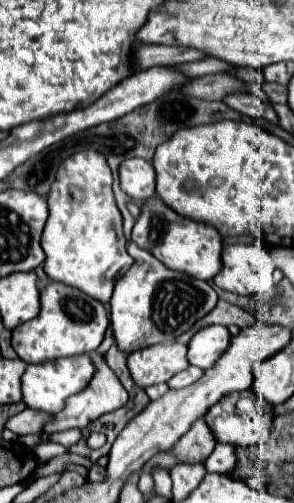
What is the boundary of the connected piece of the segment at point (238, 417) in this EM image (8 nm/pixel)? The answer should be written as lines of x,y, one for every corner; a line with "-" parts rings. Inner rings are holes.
247,389
243,393
229,393
227,397
223,397
203,415
203,419
217,443
229,443
233,447
251,447
263,441
265,429
269,429
269,423
273,421
273,413
271,413
271,405
267,405
263,399
255,397
251,389
-
265,419
267,419
267,425
265,425

